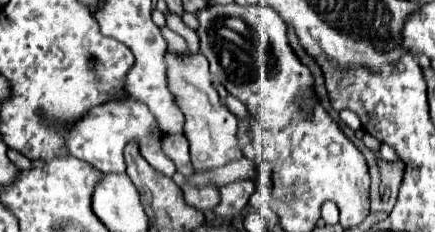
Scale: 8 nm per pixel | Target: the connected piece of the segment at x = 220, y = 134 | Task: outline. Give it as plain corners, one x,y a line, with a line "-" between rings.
167,54
167,76
169,76
169,90
177,98
179,108
185,114
185,136
189,140
191,162
197,172
207,172
213,168
221,168
233,160
241,160
241,148
237,146
237,118
221,104
217,92
211,84
209,64
203,54
189,54
185,58
177,58

